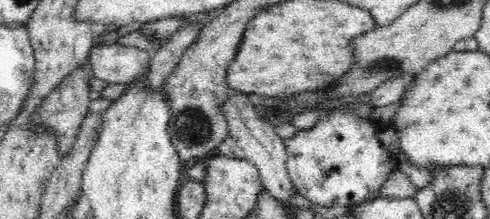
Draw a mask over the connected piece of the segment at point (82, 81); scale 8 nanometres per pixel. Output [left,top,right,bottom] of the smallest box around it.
[30,62,93,157]

